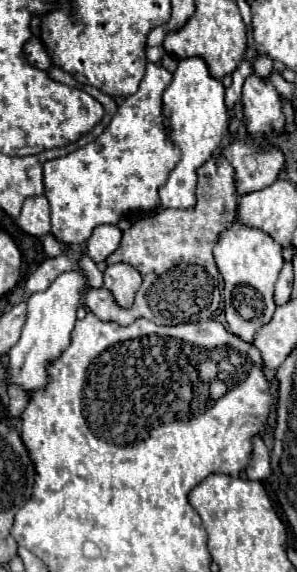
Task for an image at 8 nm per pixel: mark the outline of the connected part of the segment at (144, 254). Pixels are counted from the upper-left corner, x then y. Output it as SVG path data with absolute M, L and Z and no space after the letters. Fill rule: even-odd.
M214 154L208 162L204 162L198 168L198 186L196 186L196 206L190 210L184 208L166 208L160 210L154 216L138 220L130 230L124 232L120 248L108 258L108 262L128 262L142 274L142 284L136 292L134 304L130 308L120 308L116 304L112 292L108 290L94 290L90 288L84 294L84 304L104 322L116 322L120 326L128 326L138 318L152 320L154 324L188 324L188 322L200 322L212 318L212 314L220 306L220 272L216 268L212 250L216 246L216 240L220 238L220 232L228 230L228 224L232 224L234 208L238 204L238 192L236 192L236 172L232 164L222 154Z

